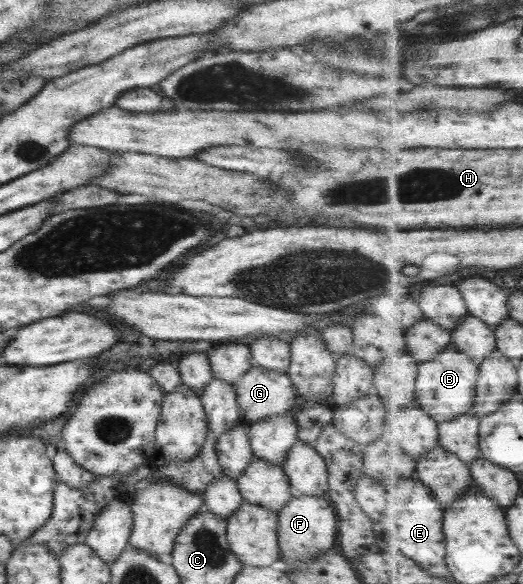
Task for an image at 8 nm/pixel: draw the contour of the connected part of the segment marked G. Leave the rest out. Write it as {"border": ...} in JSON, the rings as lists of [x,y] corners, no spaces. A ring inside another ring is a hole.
{"border":[[[251,365],[251,369],[246,371],[234,384],[237,403],[241,418],[248,423],[258,422],[263,418],[276,416],[278,414],[293,413],[299,403],[298,394],[287,374],[260,368]]]}

